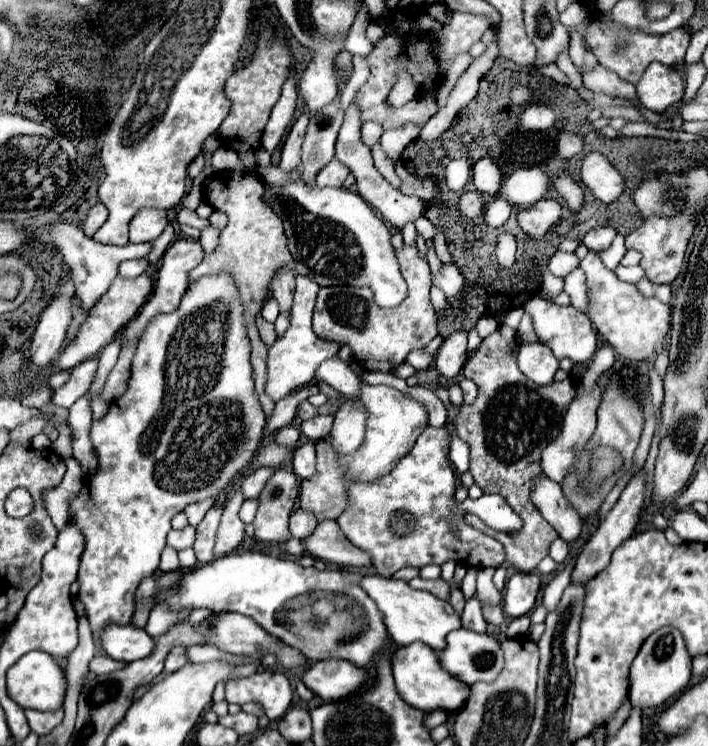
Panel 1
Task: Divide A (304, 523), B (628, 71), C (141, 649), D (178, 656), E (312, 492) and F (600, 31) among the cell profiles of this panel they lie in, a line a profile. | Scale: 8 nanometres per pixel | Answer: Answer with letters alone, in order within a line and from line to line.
A
B F
C
D
E

